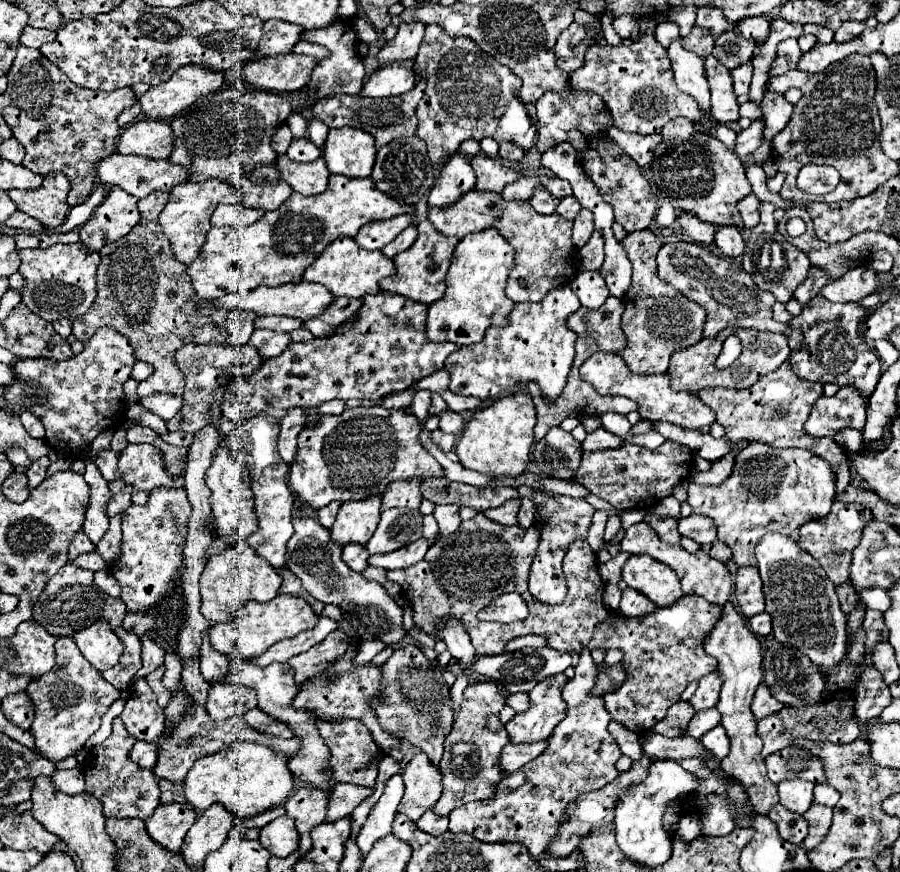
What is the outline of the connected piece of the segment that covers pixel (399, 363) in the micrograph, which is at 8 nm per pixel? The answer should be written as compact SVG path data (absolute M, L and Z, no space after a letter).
M378 292L364 296L356 320L344 322L326 338L292 342L280 356L264 360L254 374L236 378L228 384L222 416L234 422L268 412L282 418L288 408L302 406L308 410L306 422L320 418L316 406L328 400L366 398L378 400L390 392L414 386L418 380L434 374L444 360L458 348L454 344L432 344L424 336L424 316L428 306L408 300L400 294Z

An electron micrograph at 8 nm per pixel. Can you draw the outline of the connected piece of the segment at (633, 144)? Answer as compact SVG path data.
M616 126L608 128L608 136L620 144L620 148L634 158L634 162L642 168L648 168L648 164L652 164L652 156L654 156L654 148L656 144L662 142L660 134L652 134L652 136L642 136L642 134L628 134L628 132L620 132Z

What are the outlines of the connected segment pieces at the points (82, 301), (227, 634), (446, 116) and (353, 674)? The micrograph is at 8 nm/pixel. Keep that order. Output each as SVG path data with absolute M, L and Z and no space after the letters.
M54 244L44 250L20 250L20 274L26 278L26 288L22 292L22 302L46 322L60 318L74 320L84 314L96 298L96 268L100 256L88 252L84 244Z
M280 594L270 602L248 602L238 616L234 616L230 622L214 624L210 628L210 644L216 652L226 654L230 658L238 660L248 660L264 654L272 644L292 638L302 630L314 628L318 616L312 612L310 604L300 598L300 596L290 596L290 594Z
M426 26L424 42L420 44L418 56L414 58L414 72L426 78L428 86L418 104L418 130L416 136L426 144L432 164L444 164L452 154L458 152L464 140L494 138L496 142L512 142L524 152L530 150L536 136L536 126L530 122L524 102L520 100L520 80L508 72L506 66L498 64L492 56L484 54L472 38L452 38L440 26Z
M348 648L346 654L338 656L334 662L330 662L322 672L318 672L314 678L306 680L302 686L300 686L300 692L296 694L294 698L294 708L296 710L306 710L306 712L312 712L318 720L328 720L332 724L336 722L342 722L346 718L354 718L358 722L362 722L374 742L378 744L380 750L390 750L394 746L400 744L400 740L388 732L384 732L378 724L378 716L374 712L374 708L370 706L372 698L376 698L382 690L382 670L374 664L366 664L366 666L354 666L354 658L356 658L356 648Z

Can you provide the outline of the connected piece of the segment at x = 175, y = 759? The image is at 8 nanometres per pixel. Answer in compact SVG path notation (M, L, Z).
M190 700L188 704L188 712L184 712L184 722L180 722L170 734L164 734L160 746L158 746L158 762L154 766L154 774L158 778L166 778L170 782L182 782L184 776L188 774L188 770L192 768L196 758L220 752L222 748L238 742L238 740L246 740L246 742L258 742L264 744L276 752L280 752L286 758L292 758L298 750L300 750L300 738L292 738L292 740L280 740L276 736L268 736L268 734L260 734L256 730L252 730L252 726L246 724L246 720L242 716L236 718L228 718L222 722L212 722L206 708L194 704L194 700Z

